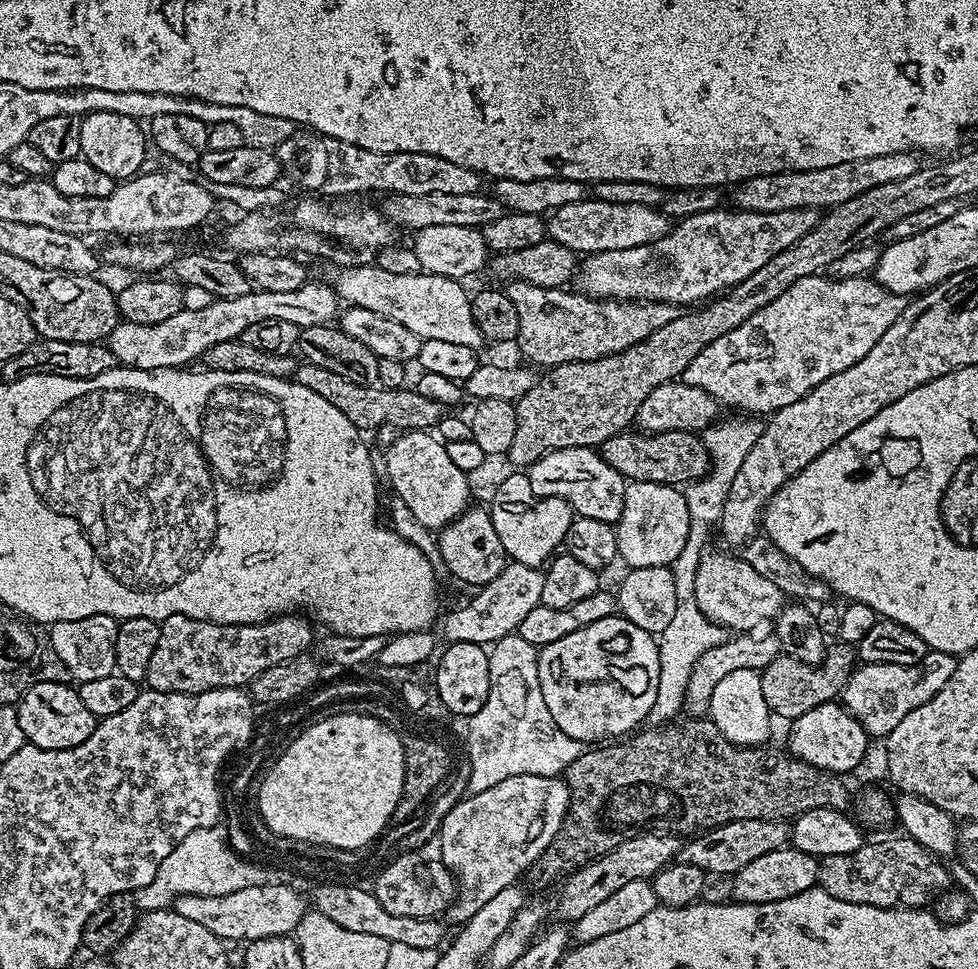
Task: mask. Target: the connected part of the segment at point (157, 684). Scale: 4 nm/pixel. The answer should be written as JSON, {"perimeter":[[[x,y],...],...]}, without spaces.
{"perimeter":[[[174,614],[159,621],[158,646],[154,646],[154,654],[150,658],[146,677],[147,687],[154,692],[181,692],[197,696],[215,688],[251,685],[252,680],[258,678],[258,674],[262,674],[262,670],[270,670],[270,666],[278,666],[282,662],[293,660],[296,656],[303,656],[313,647],[313,625],[308,625],[307,622],[309,623],[300,614],[288,614],[283,619],[269,618],[260,624],[215,624],[209,620],[186,618],[186,614]]]}

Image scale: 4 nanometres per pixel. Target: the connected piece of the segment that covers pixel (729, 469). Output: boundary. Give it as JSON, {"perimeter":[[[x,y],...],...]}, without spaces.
{"perimeter":[[[721,419],[719,422],[710,424],[703,429],[702,439],[708,451],[710,471],[707,476],[703,476],[700,480],[692,481],[691,484],[683,489],[686,506],[689,507],[689,512],[697,525],[719,525],[722,506],[726,506],[726,498],[728,497],[730,486],[734,482],[734,474],[738,474],[746,454],[750,454],[754,442],[758,442],[758,438],[764,433],[765,421],[763,419],[740,419],[744,420]]]}

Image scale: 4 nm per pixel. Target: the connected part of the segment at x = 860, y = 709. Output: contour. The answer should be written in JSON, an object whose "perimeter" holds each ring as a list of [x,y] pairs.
{"perimeter":[[[929,650],[922,662],[914,666],[901,664],[861,663],[846,682],[842,693],[842,703],[851,716],[868,732],[869,737],[887,738],[890,730],[910,714],[918,706],[930,702],[946,682],[950,682],[950,674],[954,674],[957,657],[945,652]]]}

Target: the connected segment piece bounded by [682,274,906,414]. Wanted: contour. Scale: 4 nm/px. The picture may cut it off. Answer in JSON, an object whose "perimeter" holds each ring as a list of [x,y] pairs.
{"perimeter":[[[817,274],[806,278],[798,278],[798,282],[794,282],[785,292],[778,294],[778,298],[774,298],[774,302],[762,306],[762,310],[758,310],[753,316],[746,318],[746,322],[742,322],[742,326],[722,334],[722,338],[710,342],[710,346],[701,350],[684,369],[682,373],[683,383],[694,386],[698,390],[706,390],[706,394],[713,396],[721,405],[727,406],[727,404],[730,404],[734,408],[741,408],[744,411],[741,413],[744,414],[777,412],[782,406],[790,406],[790,402],[798,402],[798,398],[802,398],[807,392],[814,390],[822,382],[826,382],[826,378],[844,372],[850,366],[854,366],[854,362],[866,358],[866,354],[870,354],[870,350],[878,342],[878,338],[882,338],[882,334],[886,334],[886,330],[890,330],[890,326],[894,326],[896,319],[904,313],[905,303],[905,297],[886,291],[884,287],[876,283],[875,279],[869,278],[867,275],[835,279],[828,274]]]}

